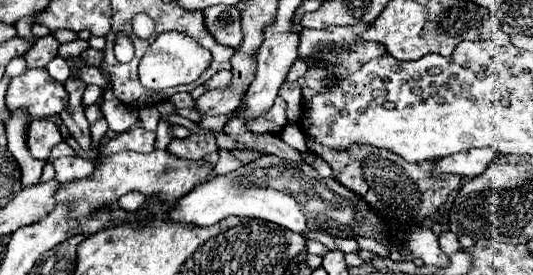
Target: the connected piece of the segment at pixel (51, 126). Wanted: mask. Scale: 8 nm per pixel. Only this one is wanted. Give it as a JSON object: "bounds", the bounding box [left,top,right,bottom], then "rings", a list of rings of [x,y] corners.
{"bounds":[27,119,63,161],"rings":[[[35,119],[31,121],[29,135],[27,135],[27,145],[33,157],[47,161],[47,155],[51,153],[51,147],[61,143],[63,137],[59,133],[59,127],[51,119]]]}

